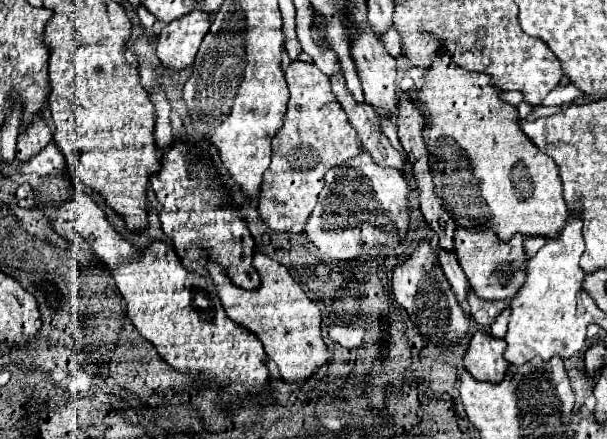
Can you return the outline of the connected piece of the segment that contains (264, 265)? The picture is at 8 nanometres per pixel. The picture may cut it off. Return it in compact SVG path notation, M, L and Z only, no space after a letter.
M255 250L253 268L261 276L261 284L255 290L243 290L235 286L213 260L207 260L209 278L213 280L217 296L229 318L251 330L261 340L267 356L277 364L279 374L285 382L303 382L319 366L331 360L331 354L327 352L327 346L321 338L321 310L291 278L289 270L271 260L267 254Z

